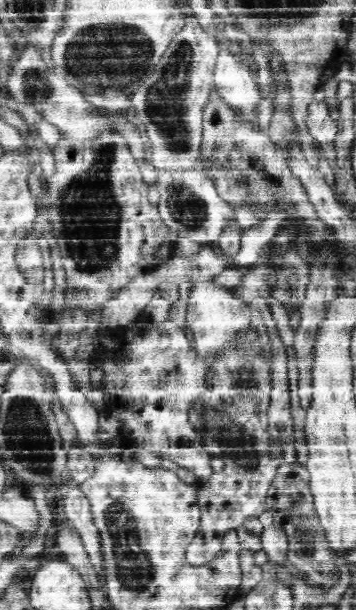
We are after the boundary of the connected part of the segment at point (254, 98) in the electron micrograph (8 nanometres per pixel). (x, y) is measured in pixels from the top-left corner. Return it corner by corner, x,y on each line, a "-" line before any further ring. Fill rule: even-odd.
223,51
214,70
214,94
232,112
234,122
261,128
261,88
241,59

